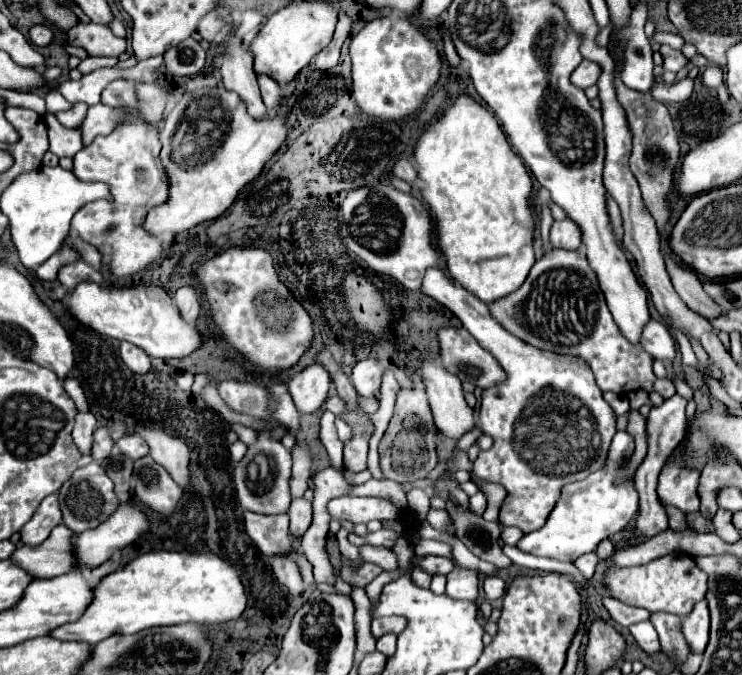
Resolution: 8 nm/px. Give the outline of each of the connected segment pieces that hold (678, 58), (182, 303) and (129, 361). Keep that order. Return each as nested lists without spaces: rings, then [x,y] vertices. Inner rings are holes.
[[[662,44],[660,46],[660,54],[664,58],[664,70],[670,70],[670,72],[680,72],[686,64],[688,64],[688,58],[680,52],[680,50],[672,50],[670,46]]]
[[[184,286],[184,288],[176,290],[174,302],[180,308],[182,318],[186,318],[186,322],[194,322],[202,310],[200,296],[198,296],[198,290],[194,286]]]
[[[130,342],[120,344],[120,356],[134,374],[146,374],[150,370],[150,356]]]

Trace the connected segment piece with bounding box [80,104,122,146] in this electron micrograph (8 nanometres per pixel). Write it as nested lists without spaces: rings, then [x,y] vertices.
[[[104,104],[90,106],[88,116],[86,116],[86,120],[84,120],[82,128],[80,128],[84,146],[88,146],[100,134],[110,134],[110,130],[114,130],[114,126],[118,124],[120,114],[122,114],[120,110],[110,110]]]

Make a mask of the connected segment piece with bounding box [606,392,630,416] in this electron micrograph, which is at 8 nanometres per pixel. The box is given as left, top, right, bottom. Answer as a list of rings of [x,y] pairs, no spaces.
[[[610,392],[610,398],[606,398],[606,402],[612,406],[612,410],[614,410],[616,416],[622,416],[622,414],[626,414],[626,412],[630,410],[628,398],[624,400],[622,396],[618,396],[618,394],[614,394],[614,392]]]

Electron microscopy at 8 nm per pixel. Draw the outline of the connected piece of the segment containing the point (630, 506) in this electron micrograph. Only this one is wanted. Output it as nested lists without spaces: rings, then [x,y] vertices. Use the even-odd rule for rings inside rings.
[[[618,432],[612,440],[608,458],[604,466],[580,482],[572,482],[562,488],[558,506],[550,512],[546,524],[540,530],[534,530],[518,542],[518,548],[534,556],[548,556],[562,562],[578,558],[586,552],[594,552],[596,546],[618,534],[628,526],[628,522],[638,512],[638,490],[634,486],[634,476],[624,470],[624,464],[634,452],[634,438],[626,432]]]

